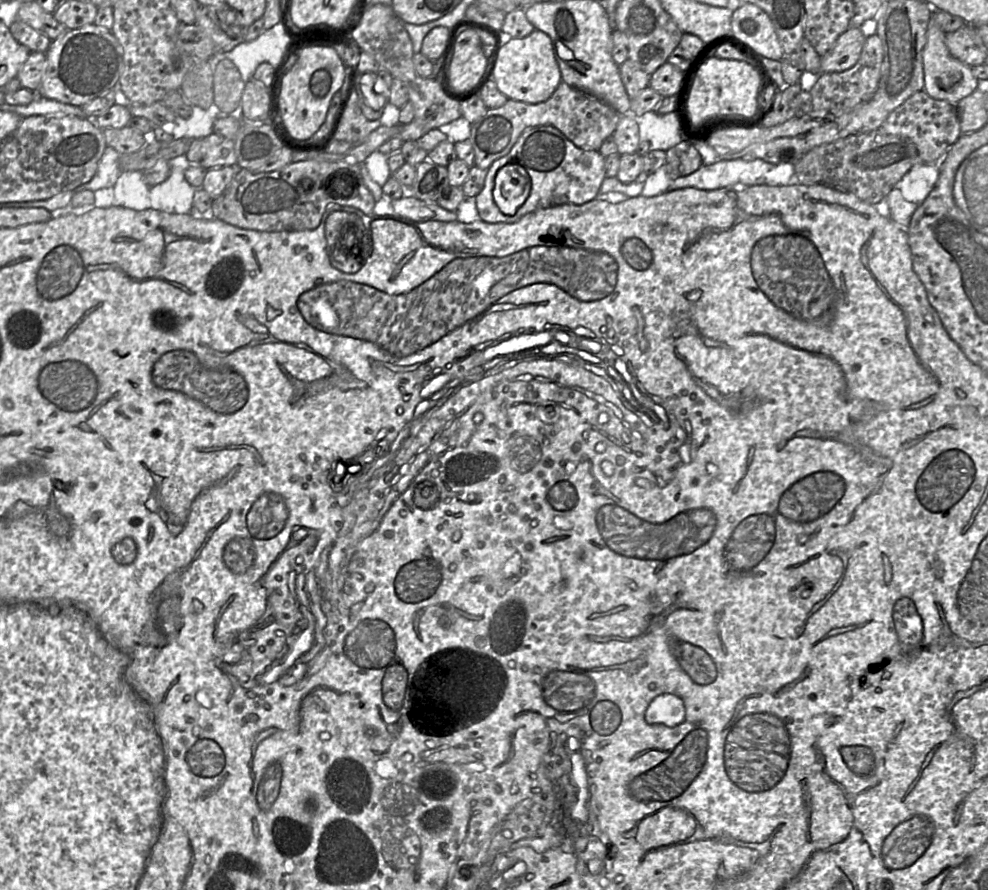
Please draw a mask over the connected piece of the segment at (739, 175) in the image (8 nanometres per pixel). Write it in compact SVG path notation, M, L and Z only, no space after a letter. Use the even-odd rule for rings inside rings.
M742 158L719 160L711 165L702 164L695 172L675 178L669 184L669 191L686 187L701 190L716 190L733 186L765 184L766 173L774 164L762 159Z

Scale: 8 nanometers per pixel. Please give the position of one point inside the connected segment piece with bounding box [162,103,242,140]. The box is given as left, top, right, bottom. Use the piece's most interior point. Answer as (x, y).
(200, 124)

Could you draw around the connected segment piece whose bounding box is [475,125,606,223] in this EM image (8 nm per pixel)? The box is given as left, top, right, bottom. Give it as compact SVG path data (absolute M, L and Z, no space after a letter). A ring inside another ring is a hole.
M553 126L527 128L520 135L511 150L505 156L495 160L487 169L482 190L475 197L480 220L488 223L513 223L523 215L538 209L561 204L582 205L596 199L600 186L606 177L605 158L595 150L583 150L576 147L558 129ZM508 163L521 165L531 180L531 191L524 205L515 215L502 212L493 199L493 187L498 171Z

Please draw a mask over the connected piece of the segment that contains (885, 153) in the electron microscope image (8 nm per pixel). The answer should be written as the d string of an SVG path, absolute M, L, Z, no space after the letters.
M882 127L849 135L808 151L794 164L796 184L823 184L850 192L860 200L875 205L896 187L902 177L919 163L918 149L910 139L888 134Z

